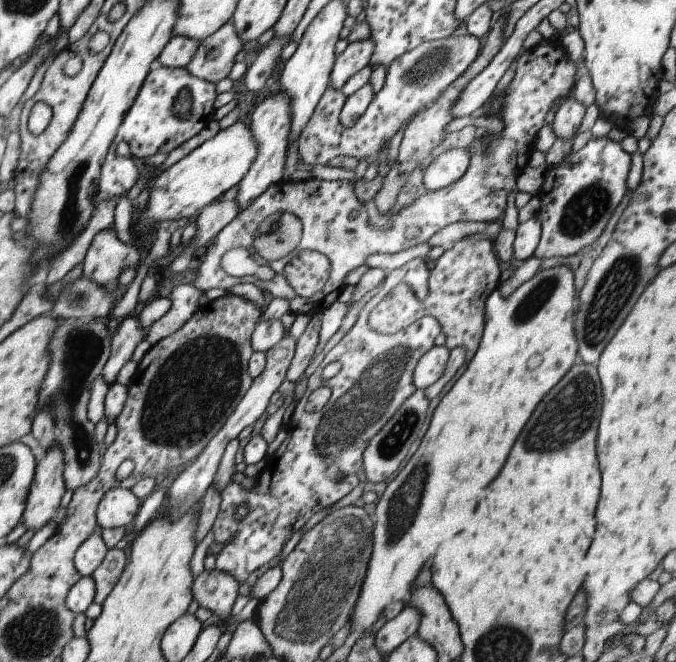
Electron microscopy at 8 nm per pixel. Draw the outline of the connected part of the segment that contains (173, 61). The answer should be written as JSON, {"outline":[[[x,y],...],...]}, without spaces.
{"outline":[[[172,35],[161,54],[157,56],[155,64],[167,66],[169,68],[185,68],[193,54],[197,52],[201,42],[195,38],[185,37],[183,35]]]}

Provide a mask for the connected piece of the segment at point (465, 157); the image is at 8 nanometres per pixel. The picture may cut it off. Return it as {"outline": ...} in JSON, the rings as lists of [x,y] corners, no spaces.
{"outline":[[[451,148],[451,150],[439,151],[439,156],[433,158],[433,162],[427,164],[427,168],[421,174],[421,182],[427,191],[436,191],[451,185],[459,180],[469,164],[469,152],[467,149]]]}

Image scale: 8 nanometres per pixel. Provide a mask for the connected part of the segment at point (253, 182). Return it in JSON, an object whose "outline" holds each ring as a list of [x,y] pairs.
{"outline":[[[281,92],[264,98],[259,103],[251,116],[249,116],[249,130],[253,134],[253,140],[257,142],[257,154],[255,160],[251,162],[249,170],[245,172],[243,178],[237,182],[237,195],[235,196],[235,204],[239,211],[245,210],[251,202],[257,200],[269,188],[269,186],[283,181],[282,168],[285,160],[285,152],[289,145],[289,126],[291,126],[291,118],[289,118],[289,98],[283,96]]]}

